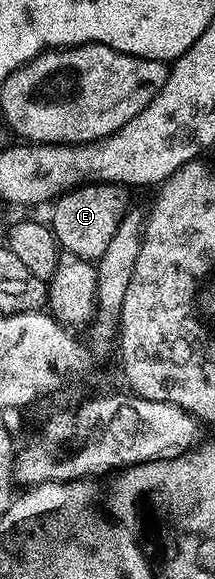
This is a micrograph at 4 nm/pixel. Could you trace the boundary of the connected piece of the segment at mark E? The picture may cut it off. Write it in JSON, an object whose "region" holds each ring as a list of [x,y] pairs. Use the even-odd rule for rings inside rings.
{"region":[[[86,183],[56,198],[51,205],[51,228],[62,250],[84,261],[100,261],[111,239],[115,239],[115,231],[119,231],[125,210],[130,208],[131,201],[125,198],[125,193],[122,186],[112,183]]]}

